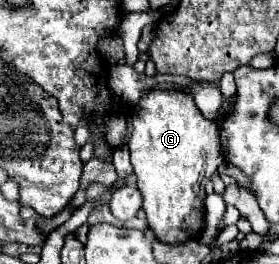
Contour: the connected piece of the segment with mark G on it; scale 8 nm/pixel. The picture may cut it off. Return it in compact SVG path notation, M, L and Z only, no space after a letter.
M153 88L133 112L133 134L127 142L137 186L143 194L143 210L149 228L161 242L177 244L193 240L203 228L205 184L223 162L219 128L201 116L193 96L183 88Z

